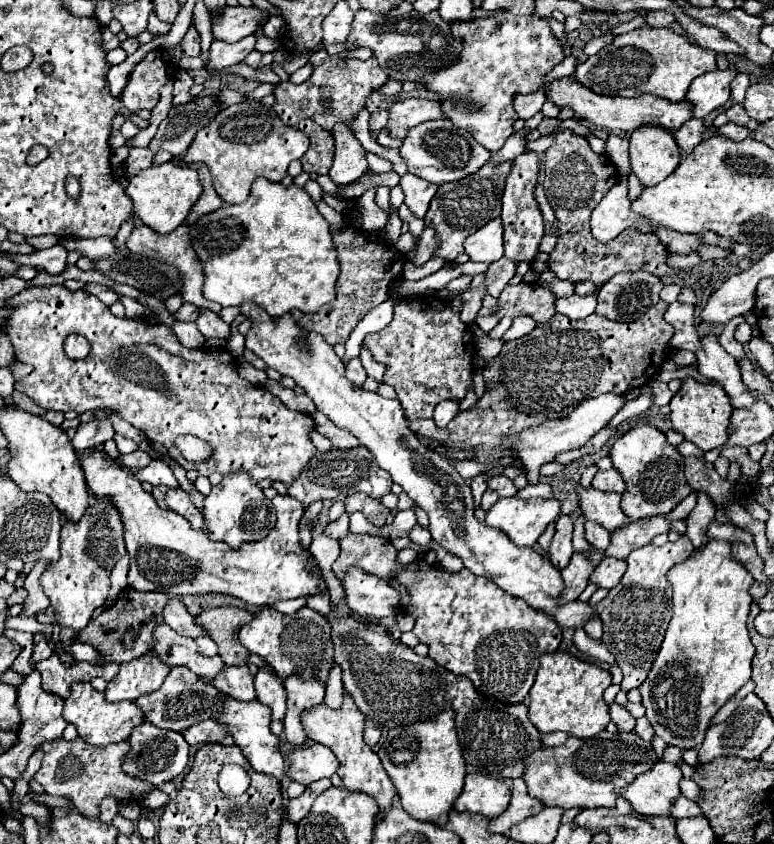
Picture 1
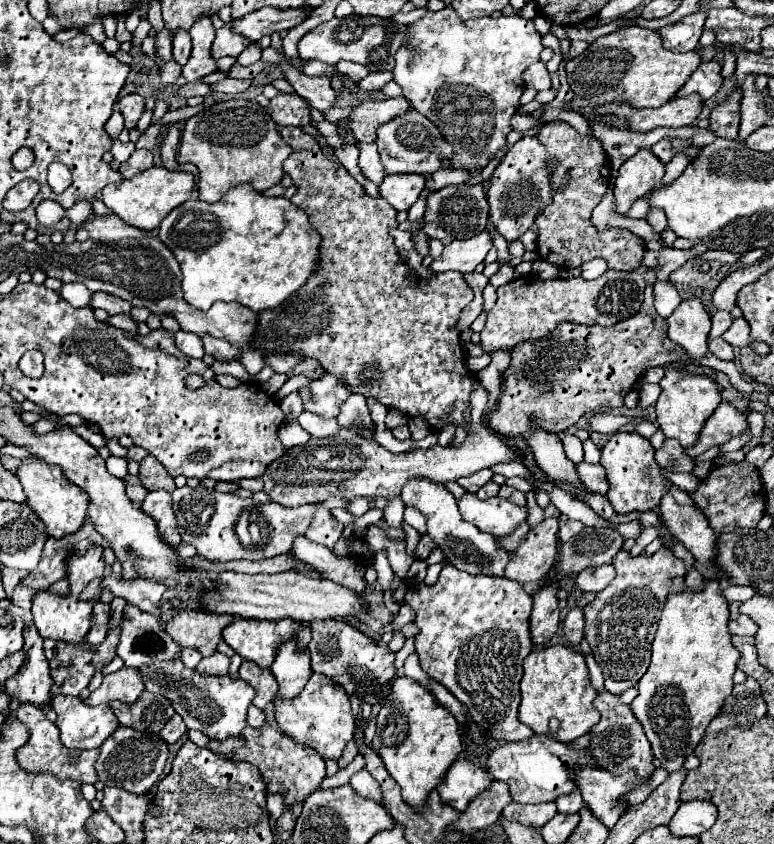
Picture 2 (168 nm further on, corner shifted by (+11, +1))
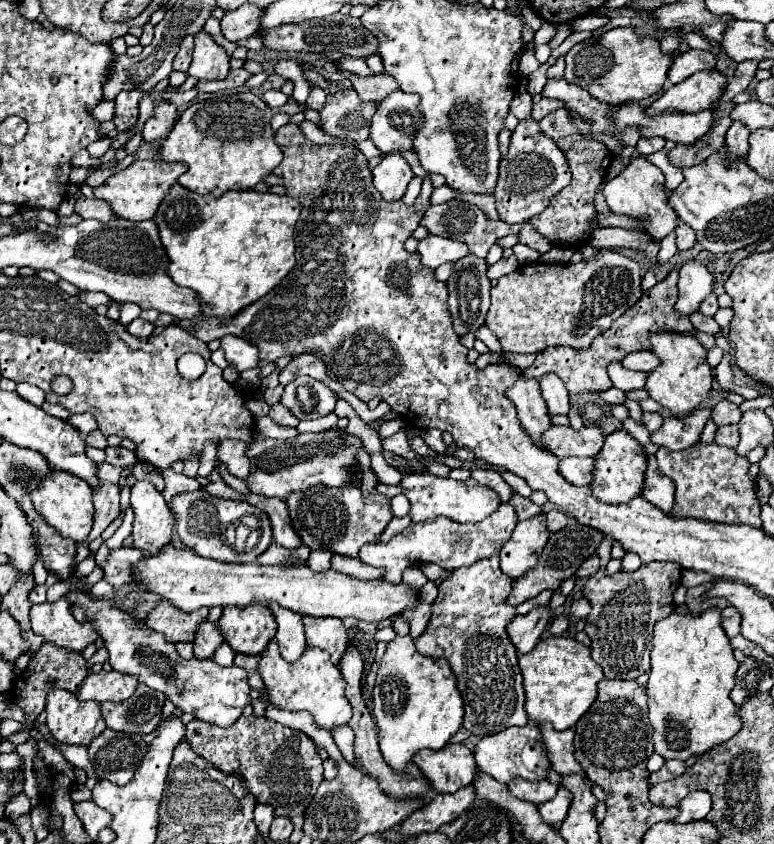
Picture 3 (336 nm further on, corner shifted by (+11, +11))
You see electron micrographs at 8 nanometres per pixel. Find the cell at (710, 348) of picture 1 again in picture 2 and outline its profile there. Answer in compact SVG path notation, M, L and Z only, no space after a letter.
M688 296L686 300L682 300L680 306L672 312L672 316L668 320L670 320L668 338L672 342L680 344L682 348L686 348L692 358L702 358L708 352L706 338L708 338L708 332L710 332L710 316L708 316L708 312L706 312L706 308L704 308L704 304L698 296Z

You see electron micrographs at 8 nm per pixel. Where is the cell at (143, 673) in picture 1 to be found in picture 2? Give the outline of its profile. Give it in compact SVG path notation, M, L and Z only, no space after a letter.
M120 668L114 674L104 676L104 682L90 692L88 698L84 698L84 704L88 706L98 706L98 704L108 704L112 700L120 700L124 704L134 702L140 694L144 692L142 676L136 668Z

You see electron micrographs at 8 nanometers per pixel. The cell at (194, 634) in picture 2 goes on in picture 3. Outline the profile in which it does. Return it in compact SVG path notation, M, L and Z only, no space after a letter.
M160 602L146 618L148 628L162 632L168 642L192 642L196 638L198 626L208 618L208 608L194 612L182 612L170 602Z

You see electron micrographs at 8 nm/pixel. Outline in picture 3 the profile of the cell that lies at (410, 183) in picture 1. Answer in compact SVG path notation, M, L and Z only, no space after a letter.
M384 156L382 162L372 170L374 186L384 200L400 200L406 192L408 182L414 178L410 164L402 156Z

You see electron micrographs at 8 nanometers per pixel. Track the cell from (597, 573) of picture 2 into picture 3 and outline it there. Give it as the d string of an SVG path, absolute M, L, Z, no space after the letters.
M594 554L594 556L590 556L590 558L578 568L576 576L580 576L580 578L588 578L588 576L592 576L598 568L600 568L600 558Z

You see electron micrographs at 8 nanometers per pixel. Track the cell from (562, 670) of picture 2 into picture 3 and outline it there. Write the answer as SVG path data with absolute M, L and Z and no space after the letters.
M566 636L542 638L534 650L520 654L520 670L526 690L526 714L530 722L542 726L550 722L556 730L572 728L596 700L596 684L604 678L602 668L592 660L590 648Z

